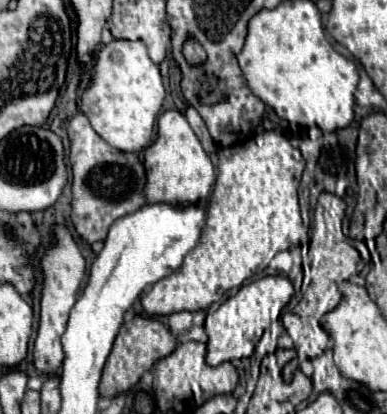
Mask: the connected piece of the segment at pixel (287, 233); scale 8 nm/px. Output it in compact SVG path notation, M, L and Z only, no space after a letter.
M264 131L249 141L219 149L219 175L207 207L207 225L203 229L203 241L191 253L187 253L183 267L169 277L157 281L149 293L143 295L141 305L147 315L171 315L177 311L201 311L219 301L219 295L241 287L247 279L267 269L269 261L279 253L302 243L303 221L297 201L297 187L305 169L305 161L299 149L293 149L290 140L278 131Z

